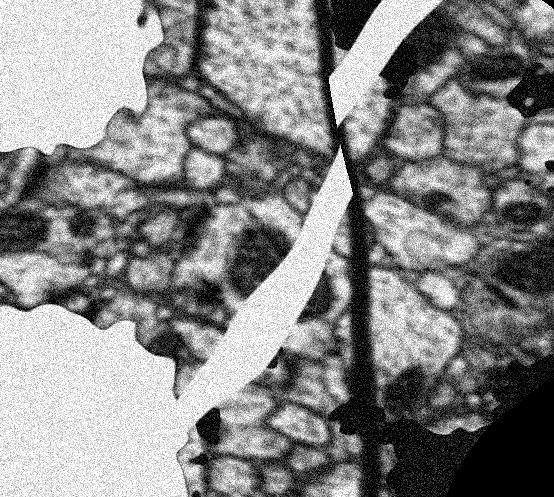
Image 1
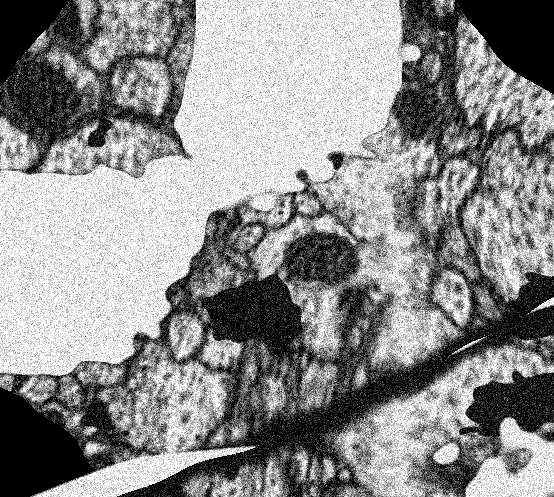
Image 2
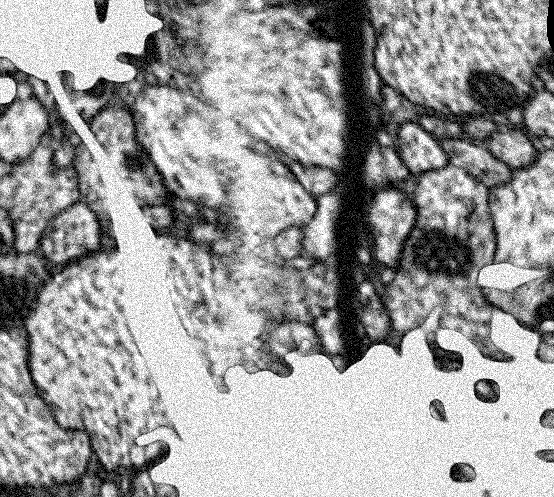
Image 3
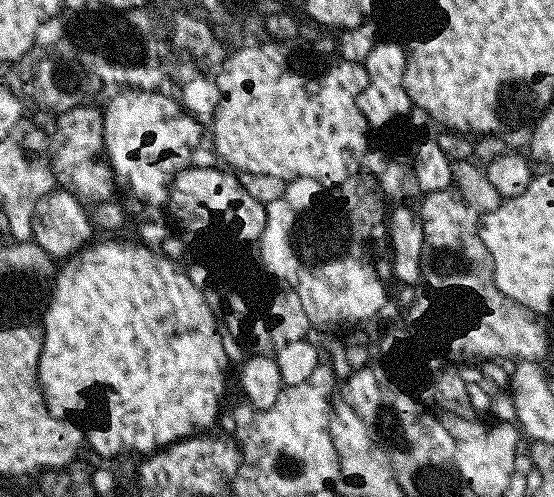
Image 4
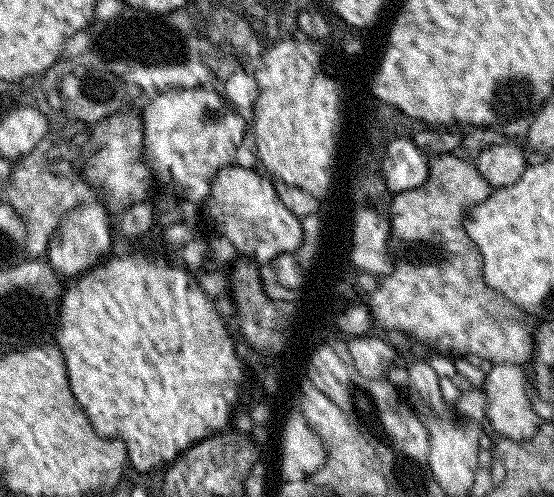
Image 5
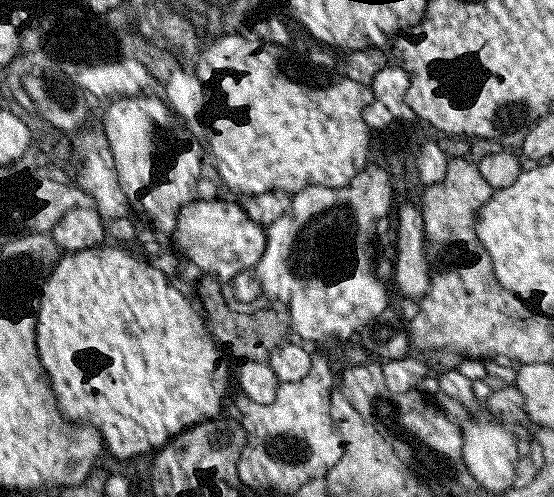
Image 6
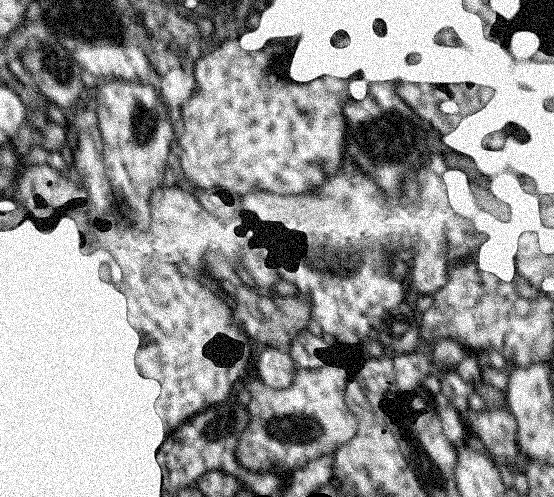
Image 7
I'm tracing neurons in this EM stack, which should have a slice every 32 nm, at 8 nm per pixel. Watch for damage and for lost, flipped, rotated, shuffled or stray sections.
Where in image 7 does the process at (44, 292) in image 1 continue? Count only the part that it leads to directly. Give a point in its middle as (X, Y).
(480, 486)

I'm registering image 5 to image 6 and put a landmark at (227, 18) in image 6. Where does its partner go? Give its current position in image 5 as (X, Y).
(282, 23)

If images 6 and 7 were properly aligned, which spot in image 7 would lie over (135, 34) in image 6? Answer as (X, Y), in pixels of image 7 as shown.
(141, 25)

